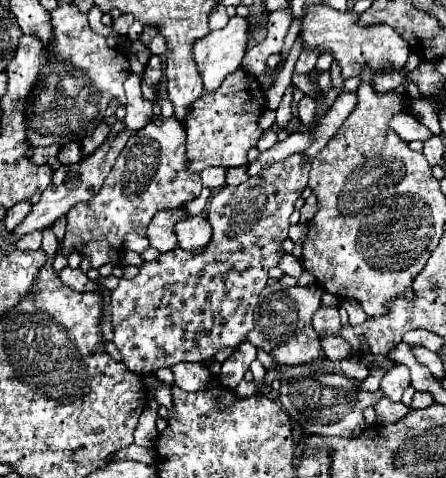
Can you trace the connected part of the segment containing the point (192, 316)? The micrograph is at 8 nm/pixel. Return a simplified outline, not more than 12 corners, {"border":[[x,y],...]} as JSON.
{"border":[[314,155],[210,197],[202,253],[112,291],[114,345],[150,375],[246,341]]}

